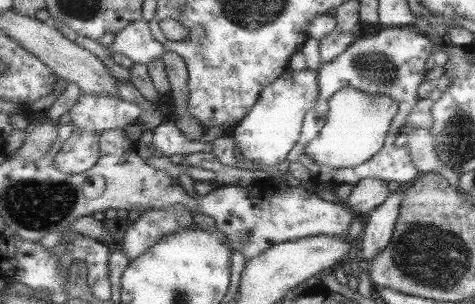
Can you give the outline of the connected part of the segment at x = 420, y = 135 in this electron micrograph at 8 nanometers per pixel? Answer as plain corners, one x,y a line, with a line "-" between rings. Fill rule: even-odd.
415,128
410,133
408,132
407,138
406,146
411,151
412,161
421,174
448,171
448,169
444,169
442,160
438,158
436,142
434,142
434,136
430,130

